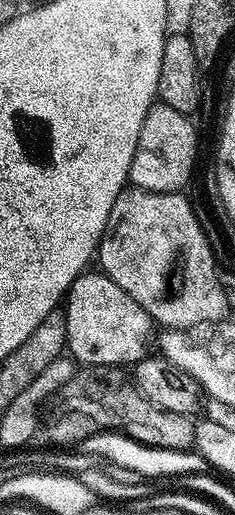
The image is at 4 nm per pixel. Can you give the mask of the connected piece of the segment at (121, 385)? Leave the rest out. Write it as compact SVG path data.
M88 366L77 371L74 379L66 382L58 393L56 404L56 417L47 421L46 432L52 440L61 436L64 440L79 442L95 432L111 432L119 430L124 435L134 438L151 448L165 448L166 450L178 450L179 452L189 451L196 442L197 421L191 416L164 411L154 402L150 401L139 391L135 383L129 377L124 377L125 369L120 366Z

